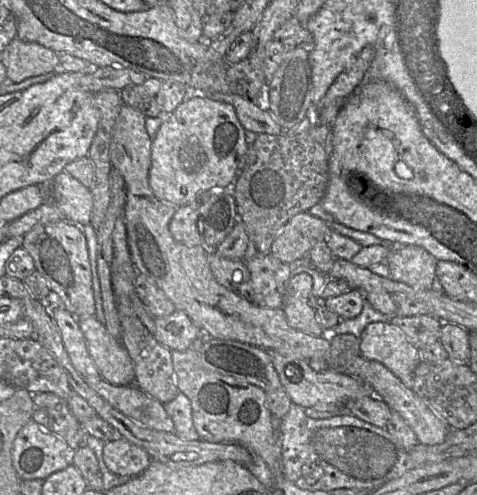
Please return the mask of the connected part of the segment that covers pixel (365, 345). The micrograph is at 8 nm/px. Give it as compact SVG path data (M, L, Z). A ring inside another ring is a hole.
M391 322L368 324L360 337L361 355L386 366L407 388L413 388L419 349Z

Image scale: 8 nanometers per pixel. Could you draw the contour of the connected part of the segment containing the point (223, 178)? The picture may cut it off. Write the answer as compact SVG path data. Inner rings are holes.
M187 87L186 98L183 100L183 102L179 104L173 112L162 112L158 117L162 118L162 124L155 138L152 140L151 166L149 171L149 185L157 198L171 203L176 207L179 207L194 202L197 195L202 191L211 189L213 187L230 188L230 185L233 183L234 179L237 176L237 167L239 165L239 161L241 160L243 155L245 155L248 149L248 132L246 132L246 130L241 125L240 121L237 118L235 109L231 104L213 100L202 92L188 93Z

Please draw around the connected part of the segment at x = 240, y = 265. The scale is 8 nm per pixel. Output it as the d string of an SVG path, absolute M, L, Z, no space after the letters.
M209 251L208 262L215 280L228 290L237 292L250 278L244 260L228 259L216 251Z

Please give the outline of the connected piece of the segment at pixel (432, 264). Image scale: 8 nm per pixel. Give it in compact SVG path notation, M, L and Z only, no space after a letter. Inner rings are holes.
M405 246L396 252L390 252L385 262L392 280L419 289L432 289L438 260L426 249Z

